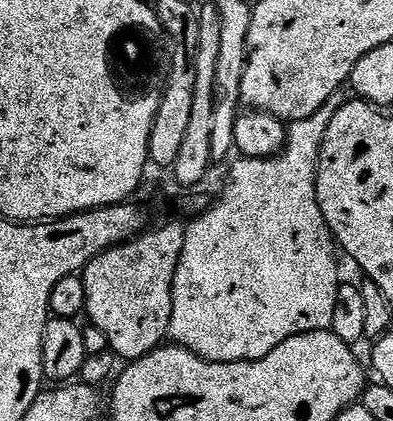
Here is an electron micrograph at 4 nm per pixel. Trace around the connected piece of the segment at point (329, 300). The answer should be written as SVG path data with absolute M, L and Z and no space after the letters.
M342 92L332 94L332 98L328 98L328 102L324 102L324 106L320 106L320 110L316 110L316 114L312 114L312 118L304 118L303 120L295 120L289 125L286 133L286 143L282 151L273 155L265 156L264 158L238 158L229 165L230 177L226 180L226 189L222 192L222 197L218 201L211 203L206 211L195 215L194 221L191 224L185 225L186 237L184 238L184 250L180 254L180 262L176 266L176 278L172 286L172 318L170 319L170 330L168 333L169 339L173 341L179 348L186 348L192 354L196 354L200 358L204 358L208 362L244 362L245 360L259 360L264 358L264 354L272 354L272 350L276 350L276 346L280 346L280 342L288 342L288 338L296 338L300 334L308 334L309 332L324 332L332 329L332 310L336 310L336 294L338 293L338 285L340 277L338 277L338 260L334 257L336 253L336 241L330 234L330 227L326 224L324 214L318 205L318 195L316 194L316 182L318 181L318 155L320 154L320 146L324 142L324 134L328 134L328 122L332 122L332 118L336 114L336 110L340 110L340 106L346 104L347 97Z

